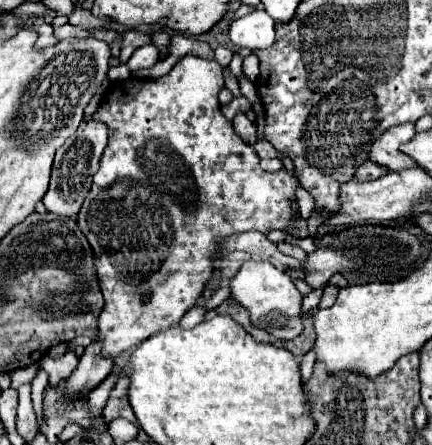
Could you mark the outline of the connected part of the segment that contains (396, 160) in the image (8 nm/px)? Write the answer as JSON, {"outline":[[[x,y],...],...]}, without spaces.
{"outline":[[[401,124],[389,128],[381,138],[373,140],[369,150],[369,160],[391,172],[397,172],[401,168],[413,168],[415,162],[403,152],[399,152],[399,146],[403,142],[409,142],[413,136],[415,136],[413,124]]]}

